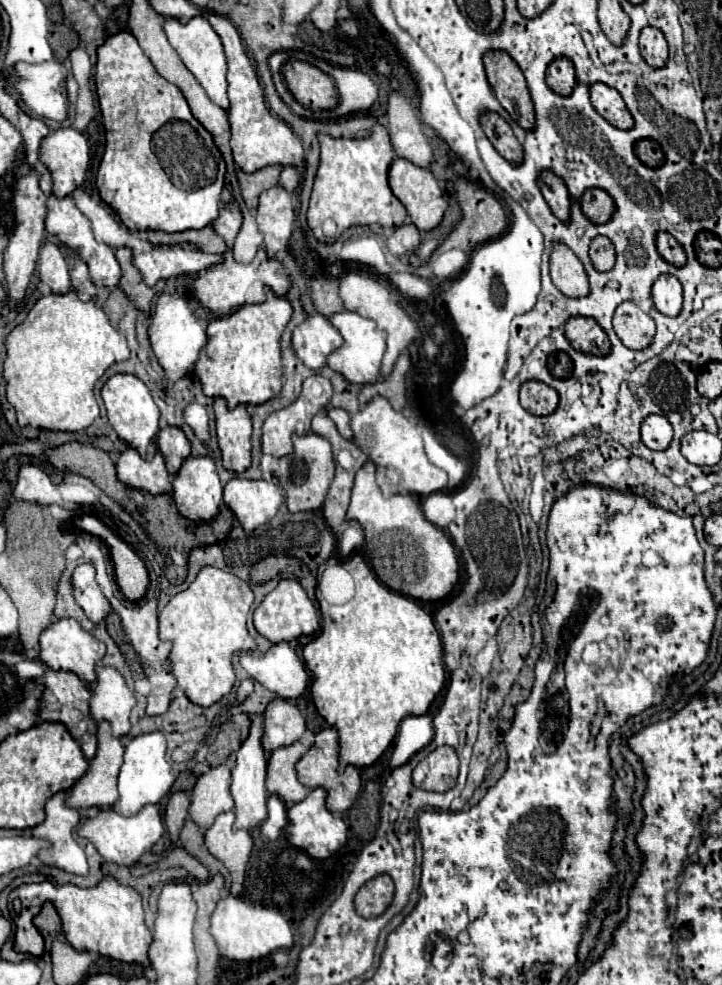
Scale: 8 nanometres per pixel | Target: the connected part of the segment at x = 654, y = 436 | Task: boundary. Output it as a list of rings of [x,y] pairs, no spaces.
[[[649,414],[641,422],[641,440],[651,450],[665,450],[673,438],[673,428],[665,416]]]

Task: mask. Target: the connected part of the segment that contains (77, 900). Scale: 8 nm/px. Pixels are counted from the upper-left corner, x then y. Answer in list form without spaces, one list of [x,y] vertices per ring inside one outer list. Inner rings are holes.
[[[105,876],[91,888],[79,888],[73,884],[55,886],[51,904],[59,912],[59,918],[63,912],[63,932],[75,950],[97,952],[121,962],[149,964],[147,950],[153,938],[143,922],[143,904],[135,888],[119,884],[113,876]]]

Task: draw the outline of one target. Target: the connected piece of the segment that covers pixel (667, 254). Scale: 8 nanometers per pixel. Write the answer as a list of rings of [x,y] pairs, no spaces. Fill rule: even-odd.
[[[667,232],[657,234],[655,244],[657,244],[657,252],[659,252],[669,264],[675,264],[675,266],[683,266],[683,264],[685,264],[685,252],[683,252],[683,248],[679,246],[679,242],[677,242],[675,238],[671,238],[671,234],[667,234]]]

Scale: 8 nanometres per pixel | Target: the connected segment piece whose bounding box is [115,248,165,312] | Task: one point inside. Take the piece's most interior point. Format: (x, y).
(131, 283)

